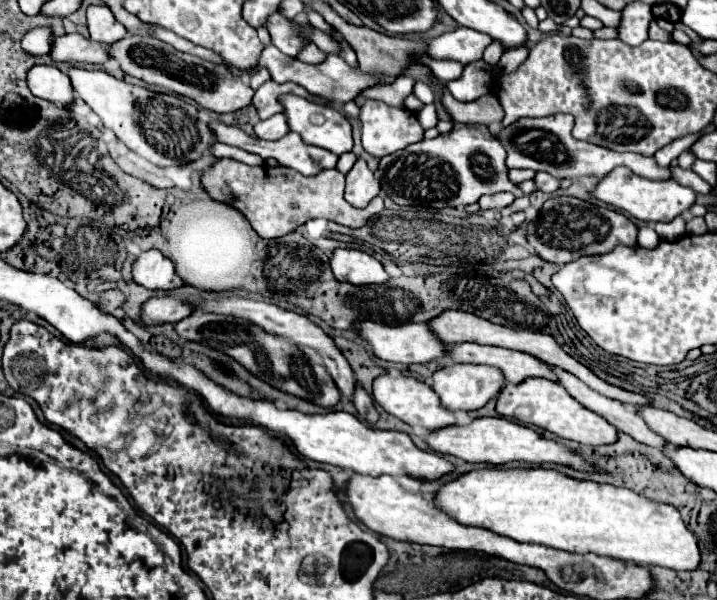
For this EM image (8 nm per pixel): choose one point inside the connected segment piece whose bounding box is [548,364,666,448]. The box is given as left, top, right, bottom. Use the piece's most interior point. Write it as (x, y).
(618, 414)

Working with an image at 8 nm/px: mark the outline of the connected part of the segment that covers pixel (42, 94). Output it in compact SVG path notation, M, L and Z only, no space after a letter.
M34 66L28 72L28 88L34 96L50 100L60 106L74 104L74 88L68 74L60 72L56 66Z

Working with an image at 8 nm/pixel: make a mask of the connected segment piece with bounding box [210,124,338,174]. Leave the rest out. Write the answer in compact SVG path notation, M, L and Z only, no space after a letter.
M210 124L210 128L214 128L214 134L218 134L218 142L224 142L224 144L232 144L232 146L238 146L242 150L248 150L248 152L254 152L254 154L260 154L262 158L276 158L282 166L286 168L292 168L292 170L298 170L300 174L316 174L316 170L324 170L324 168L336 168L336 162L338 162L338 156L324 150L324 148L318 148L318 146L308 146L300 140L300 136L296 132L288 132L284 138L276 140L276 142L264 142L264 140L258 140L258 138L252 138L248 134L244 134L240 128L236 126L226 126L226 124Z

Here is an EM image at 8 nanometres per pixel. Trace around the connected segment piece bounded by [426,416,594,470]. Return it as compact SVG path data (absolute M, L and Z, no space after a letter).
M500 416L474 418L470 424L464 424L464 426L452 424L452 426L438 428L426 436L426 444L434 452L450 454L450 456L462 458L466 462L486 462L486 464L494 464L494 466L500 466L506 462L530 462L530 464L554 462L554 464L566 464L566 466L580 468L580 470L594 470L588 464L584 464L584 460L580 460L570 448L556 444L554 440L546 440L546 438L538 436L532 428L516 424L516 422L500 418Z

